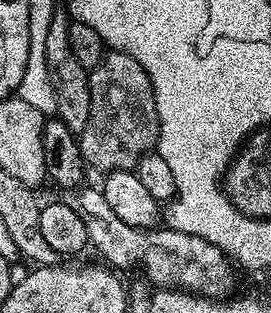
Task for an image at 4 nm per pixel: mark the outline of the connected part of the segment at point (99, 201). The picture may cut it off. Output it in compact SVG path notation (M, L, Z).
M85 186L70 190L67 201L71 209L79 213L83 226L87 228L89 247L97 250L102 255L100 258L110 268L142 267L145 270L144 278L161 289L177 288L206 297L225 297L232 292L229 290L233 287L234 264L224 251L211 245L211 241L191 233L172 231L166 226L162 226L161 231L132 228L111 211L101 189Z

